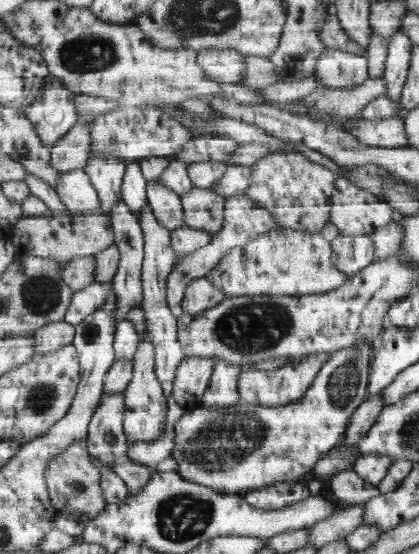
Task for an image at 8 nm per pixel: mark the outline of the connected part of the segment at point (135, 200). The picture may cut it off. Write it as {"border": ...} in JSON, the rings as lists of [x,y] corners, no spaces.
{"border":[[[139,161],[131,162],[127,166],[127,171],[122,185],[122,196],[132,210],[132,214],[140,220],[142,210],[146,208],[149,198],[147,197],[147,178],[143,173],[143,168]]]}

